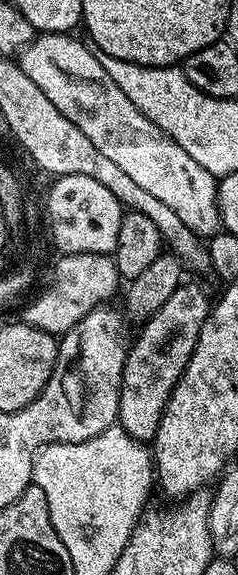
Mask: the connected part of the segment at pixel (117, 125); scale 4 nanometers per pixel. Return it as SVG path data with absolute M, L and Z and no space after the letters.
M37 33L32 43L18 55L22 72L38 84L38 88L46 94L47 99L62 112L62 116L66 116L66 119L78 126L79 131L90 140L90 143L94 144L107 159L118 164L143 191L150 192L155 199L162 200L199 239L207 240L221 233L216 195L217 175L206 172L206 168L202 168L202 164L198 164L198 160L194 160L190 152L184 151L173 138L162 132L162 128L158 128L158 124L154 124L141 110L134 108L130 96L126 96L126 92L122 92L122 88L114 84L110 72L102 68L99 57L87 45L84 47L78 39L72 37L76 36L71 33Z

